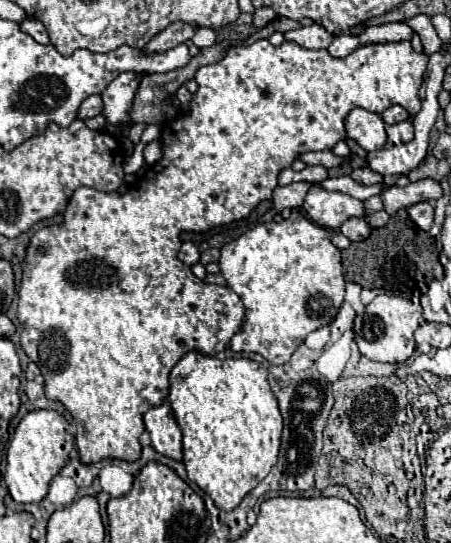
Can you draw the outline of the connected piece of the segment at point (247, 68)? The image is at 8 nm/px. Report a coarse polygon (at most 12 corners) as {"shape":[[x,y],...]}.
{"shape":[[411,42],[197,70],[153,180],[77,188],[17,320],[81,462],[245,316],[181,232],[247,218],[353,108],[421,110]]}

